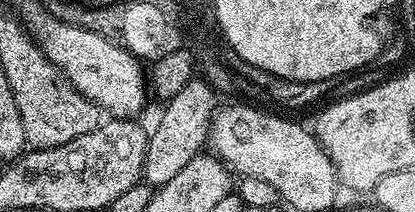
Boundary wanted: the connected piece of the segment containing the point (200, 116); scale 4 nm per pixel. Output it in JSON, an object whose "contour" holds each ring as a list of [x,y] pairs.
{"contour":[[[194,78],[184,85],[175,97],[168,99],[155,132],[153,130],[148,137],[143,178],[149,185],[159,187],[167,183],[204,149],[217,108],[215,97],[217,97],[217,92],[208,81]]]}

